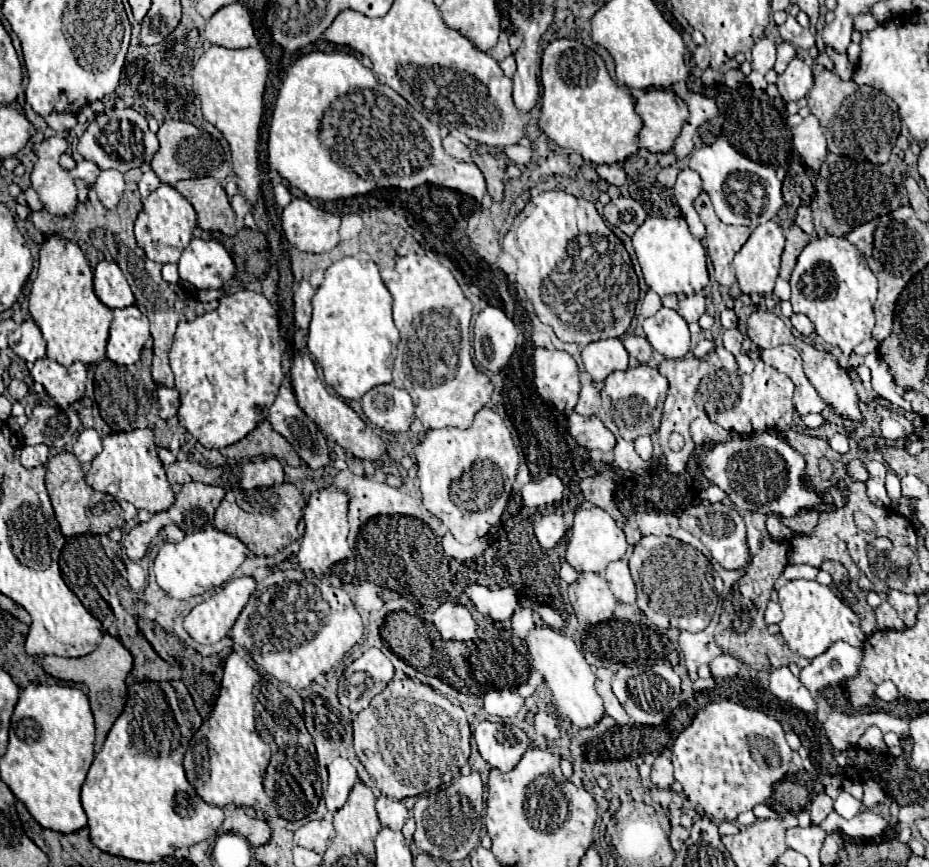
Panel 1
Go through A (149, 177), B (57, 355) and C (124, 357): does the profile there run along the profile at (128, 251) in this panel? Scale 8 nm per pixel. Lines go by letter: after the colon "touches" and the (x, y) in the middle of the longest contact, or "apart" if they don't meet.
A: touches (138, 187)
B: touches (76, 242)
C: touches (146, 316)

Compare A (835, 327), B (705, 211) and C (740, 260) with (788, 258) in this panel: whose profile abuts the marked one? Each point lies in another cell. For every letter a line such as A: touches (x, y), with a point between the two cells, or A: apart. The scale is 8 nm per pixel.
A: touches (797, 258)
B: apart
C: touches (782, 252)

